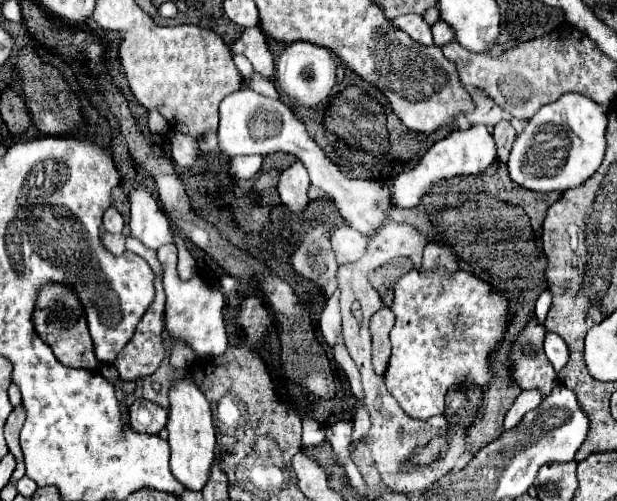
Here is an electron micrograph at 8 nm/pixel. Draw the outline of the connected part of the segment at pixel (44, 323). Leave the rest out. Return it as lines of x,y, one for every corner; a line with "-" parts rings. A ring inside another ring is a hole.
60,283
42,285
38,299
36,299
36,305
34,305
32,321
34,321
34,329
36,329
38,337
42,341
48,341
54,355
60,357
64,361
64,365
82,367
82,369
98,369
100,363
94,355
94,345
92,345
92,339
90,339
90,333
88,333
84,307
82,307
78,295
72,291
72,287
60,285
-
56,311
70,311
70,315
68,317
58,315

